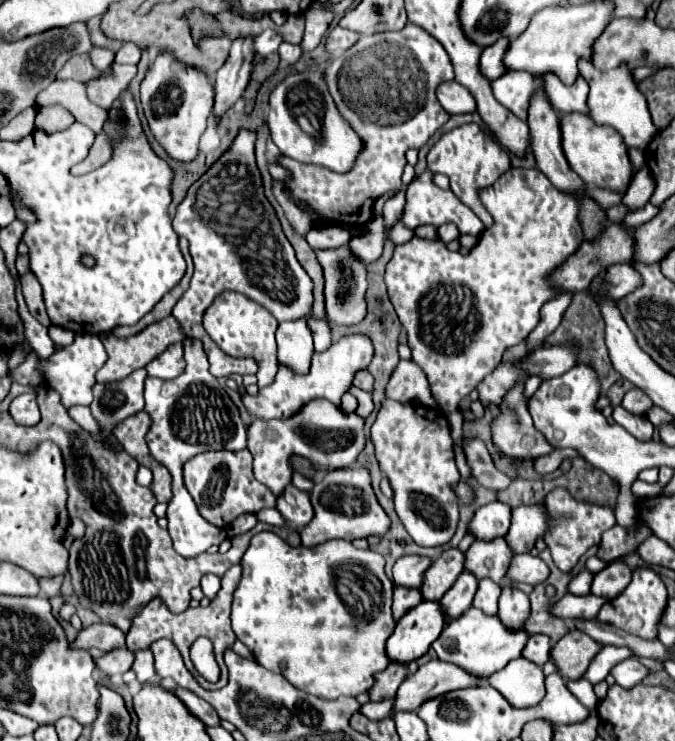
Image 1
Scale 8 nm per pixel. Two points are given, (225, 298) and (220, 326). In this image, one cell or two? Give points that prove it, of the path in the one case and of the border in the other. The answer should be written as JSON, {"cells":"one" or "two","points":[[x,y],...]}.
{"cells":"one","points":[[222,327]]}

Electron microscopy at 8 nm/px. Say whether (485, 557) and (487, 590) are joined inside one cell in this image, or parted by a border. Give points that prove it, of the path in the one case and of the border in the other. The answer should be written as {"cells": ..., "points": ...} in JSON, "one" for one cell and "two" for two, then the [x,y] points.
{"cells":"two","points":[[479,581],[489,578],[490,580],[493,580],[496,584],[502,585]]}

